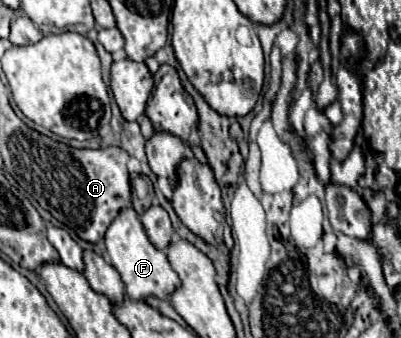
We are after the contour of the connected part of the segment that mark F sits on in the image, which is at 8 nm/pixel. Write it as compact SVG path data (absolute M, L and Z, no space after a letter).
M133 208L121 210L121 214L113 220L109 230L105 232L105 246L111 260L111 266L121 274L121 280L125 284L125 292L133 300L145 300L149 296L157 296L161 300L171 300L171 294L179 290L181 280L171 268L167 254L157 250L149 238L143 232L143 226L139 222L139 216Z

